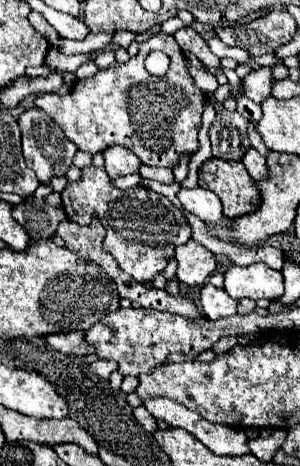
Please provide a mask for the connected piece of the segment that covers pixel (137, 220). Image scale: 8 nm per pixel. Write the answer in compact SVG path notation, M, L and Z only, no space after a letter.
M92 165L82 169L82 179L78 183L68 183L60 195L62 209L70 221L88 225L92 215L102 221L106 227L104 251L116 259L124 273L140 283L152 281L156 273L164 271L168 259L174 255L174 249L190 239L190 225L170 199L144 187L120 191L110 185L108 173L100 167Z

